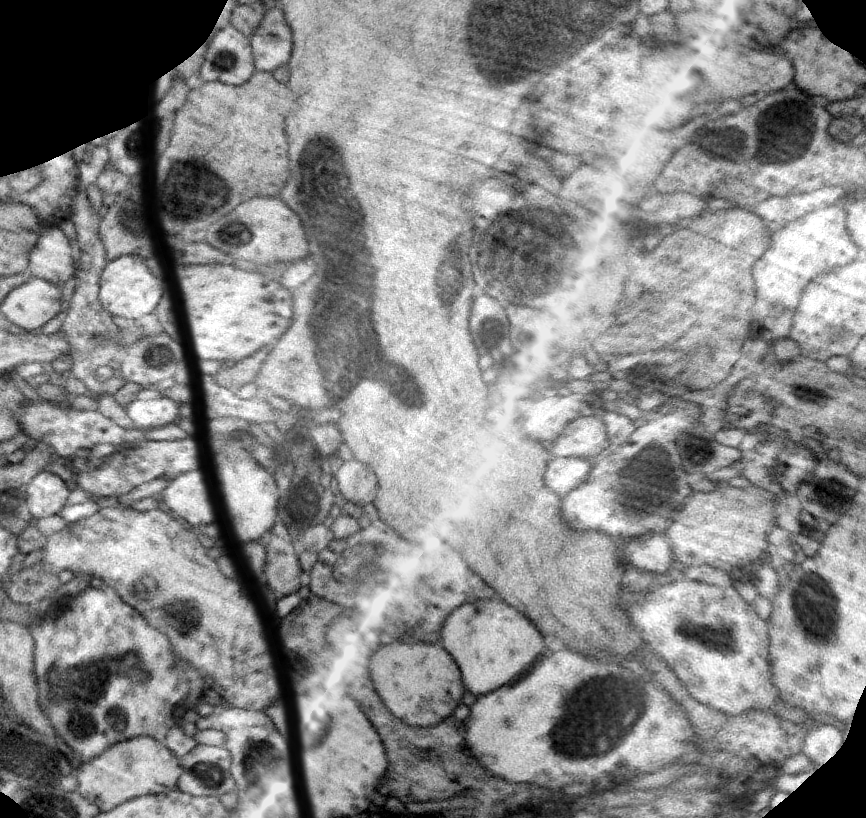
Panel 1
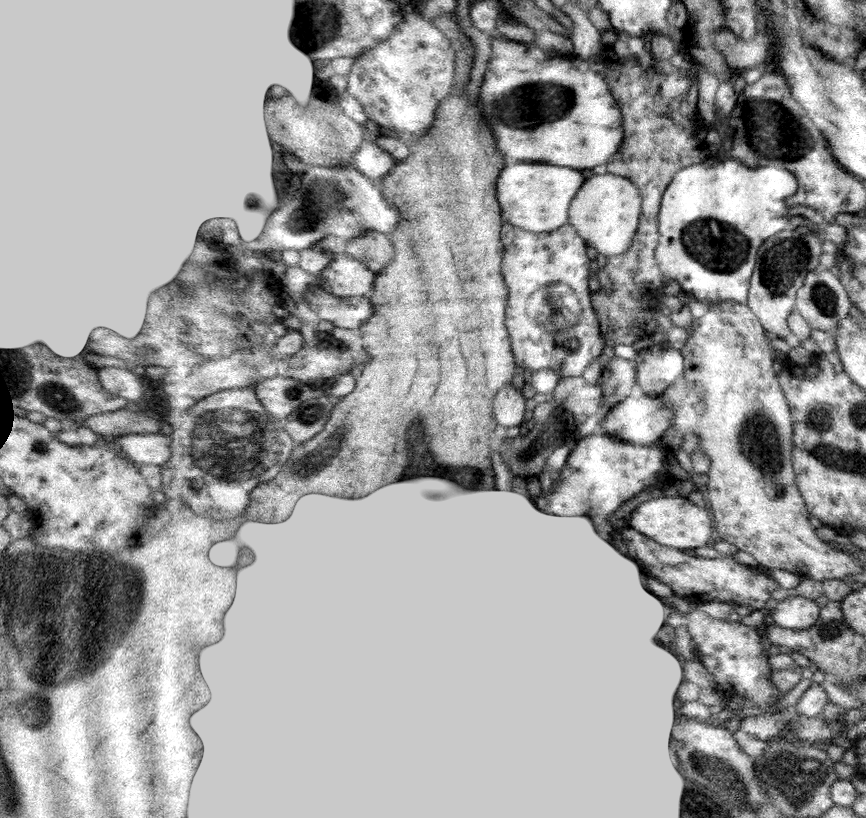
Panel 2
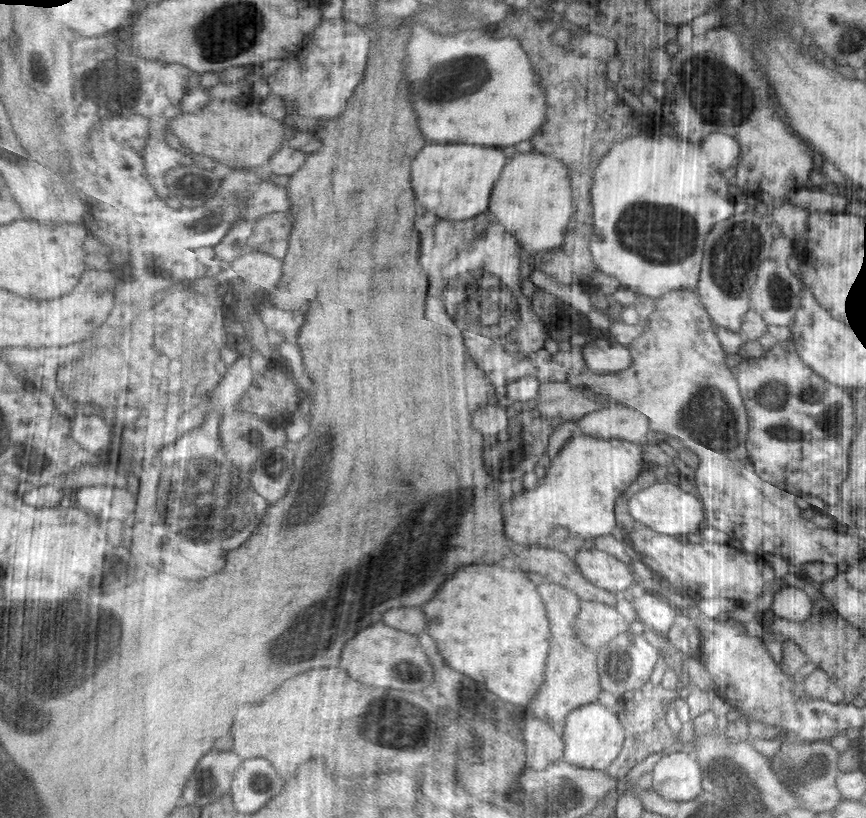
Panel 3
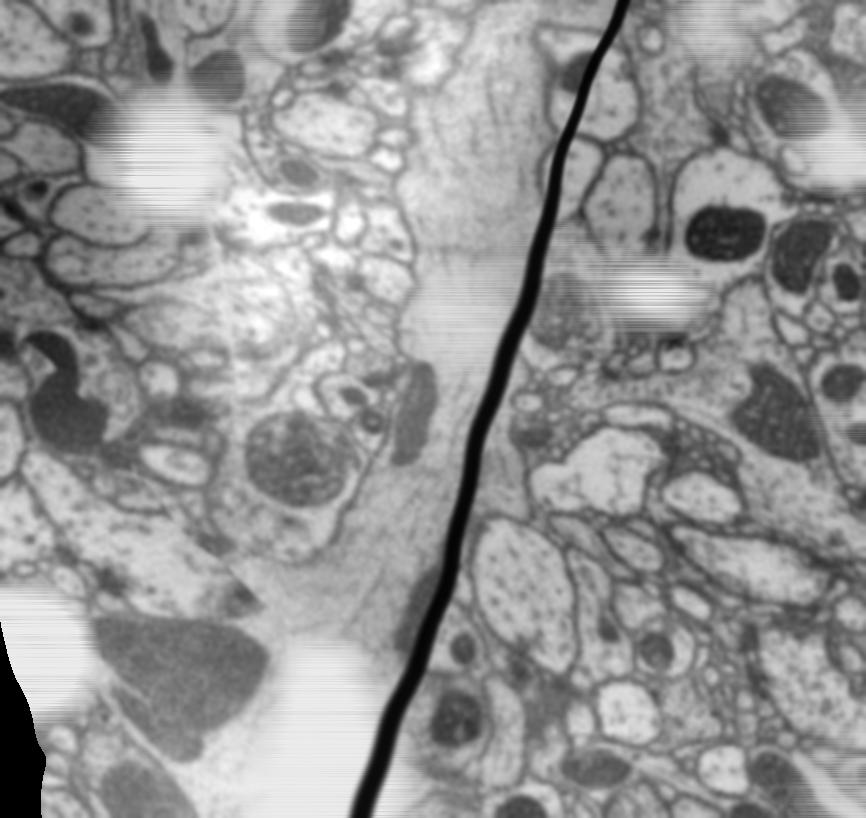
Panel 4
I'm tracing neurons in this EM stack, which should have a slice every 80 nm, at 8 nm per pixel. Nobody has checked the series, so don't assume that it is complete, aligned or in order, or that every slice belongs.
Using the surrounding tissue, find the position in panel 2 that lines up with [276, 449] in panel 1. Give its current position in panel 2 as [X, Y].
[546, 484]

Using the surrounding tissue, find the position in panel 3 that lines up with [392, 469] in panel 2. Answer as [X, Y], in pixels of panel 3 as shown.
[380, 515]

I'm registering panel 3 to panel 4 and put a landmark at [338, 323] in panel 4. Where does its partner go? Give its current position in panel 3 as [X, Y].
[241, 350]

